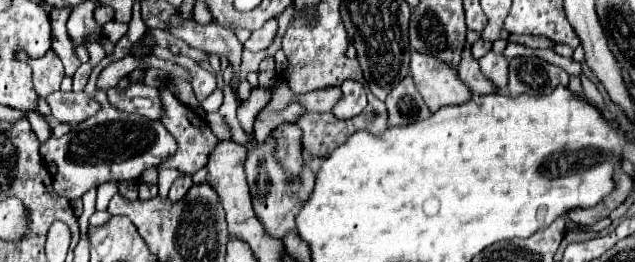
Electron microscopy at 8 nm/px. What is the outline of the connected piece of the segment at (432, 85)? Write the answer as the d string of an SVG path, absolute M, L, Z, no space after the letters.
M412 53L410 75L432 113L446 105L466 103L466 99L472 97L472 93L462 87L456 71L450 71L450 67L438 63L438 59L430 59L430 55Z

